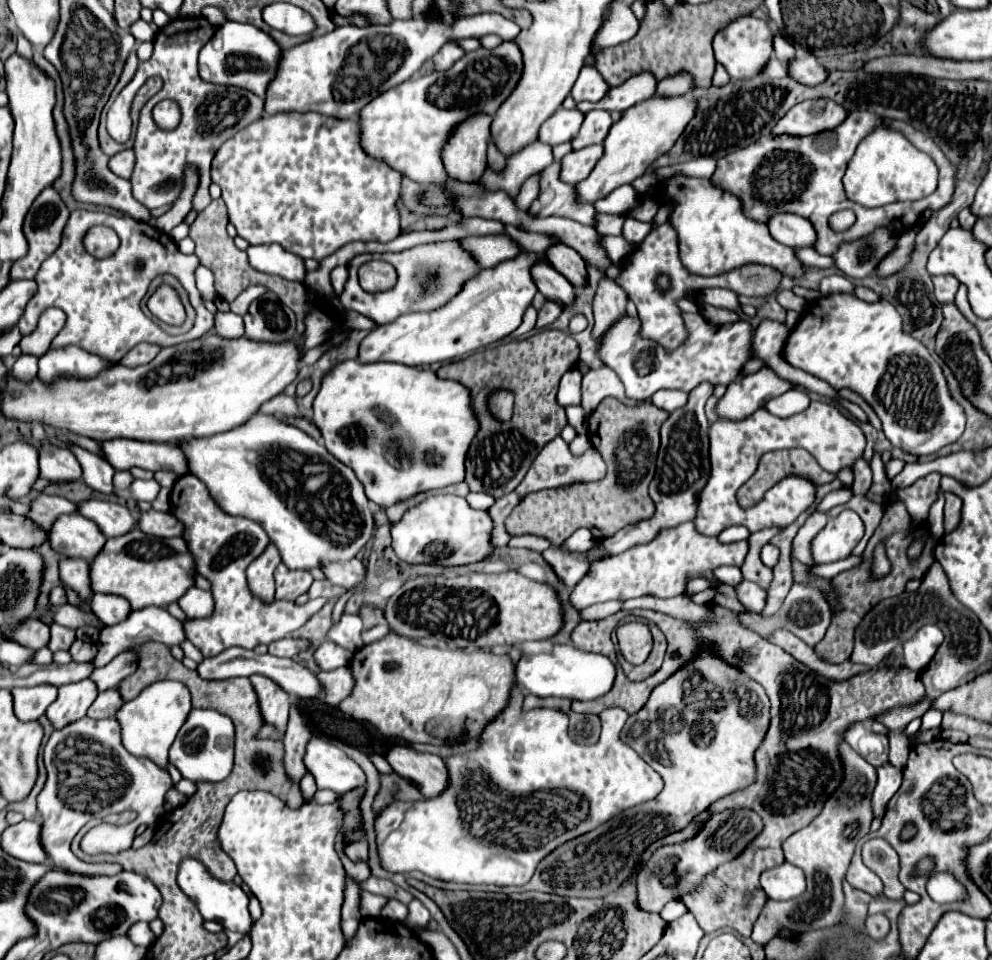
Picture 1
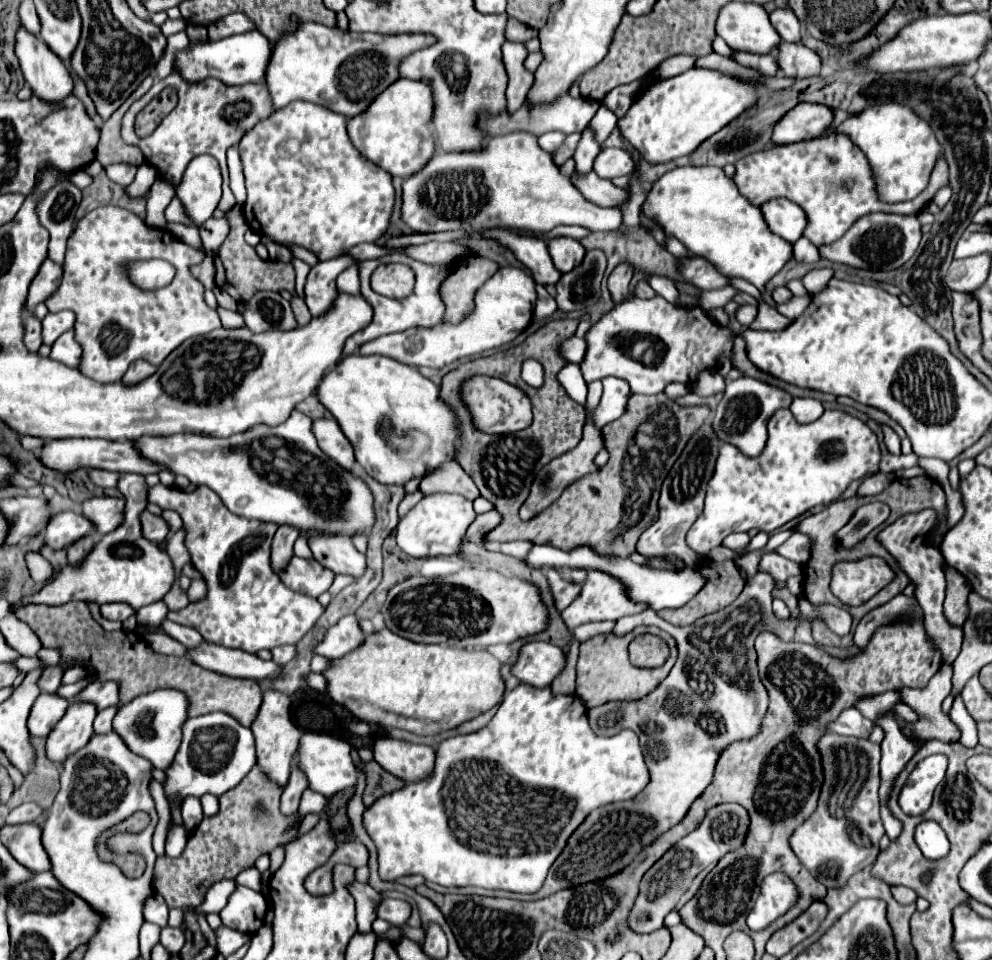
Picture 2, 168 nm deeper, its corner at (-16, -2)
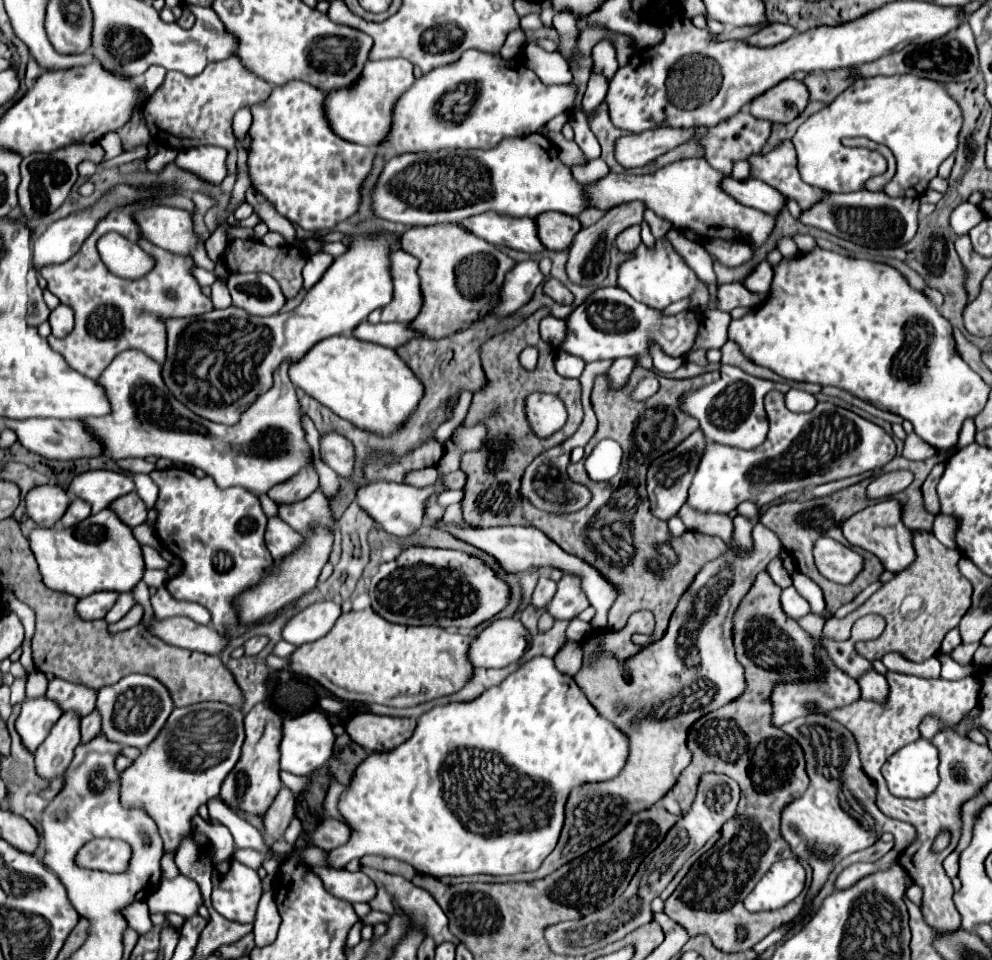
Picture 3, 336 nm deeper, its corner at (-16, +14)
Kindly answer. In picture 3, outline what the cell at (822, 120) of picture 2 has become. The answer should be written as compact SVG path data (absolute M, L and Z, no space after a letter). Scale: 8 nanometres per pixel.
M788 78L766 90L764 94L756 96L756 100L750 102L750 112L756 118L786 124L794 120L806 108L806 104L808 88L800 80Z

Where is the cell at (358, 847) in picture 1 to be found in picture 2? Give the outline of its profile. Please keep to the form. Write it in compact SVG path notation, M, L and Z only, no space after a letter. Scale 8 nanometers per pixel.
M344 842L338 846L338 850L334 852L334 856L330 858L330 864L350 864L354 868L366 866L368 864L368 850L362 842Z

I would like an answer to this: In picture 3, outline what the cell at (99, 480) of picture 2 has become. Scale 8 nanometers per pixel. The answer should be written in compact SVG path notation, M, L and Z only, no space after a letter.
M128 458L128 460L120 460L118 466L120 466L122 470L128 470L130 474L138 474L138 472L150 474L152 470L156 470L156 466L154 466L152 462L148 462L148 460L144 460L144 458Z

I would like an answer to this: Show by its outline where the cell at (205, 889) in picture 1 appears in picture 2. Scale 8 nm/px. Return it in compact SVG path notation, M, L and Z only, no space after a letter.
M236 886L236 890L228 898L228 904L220 910L220 918L222 924L232 930L254 934L264 926L266 908L266 898L260 892L246 886Z

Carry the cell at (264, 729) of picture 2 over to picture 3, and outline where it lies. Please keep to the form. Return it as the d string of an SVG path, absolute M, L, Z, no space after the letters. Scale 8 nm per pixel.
M266 702L258 704L244 718L246 738L244 738L242 754L240 754L240 760L236 762L236 766L232 768L232 772L226 776L222 790L220 790L220 798L224 800L224 804L230 806L230 810L256 814L256 816L264 818L264 814L272 806L276 794L280 792L280 788L282 788L282 782L278 776L278 772L280 772L280 762L278 762L280 720L282 718Z

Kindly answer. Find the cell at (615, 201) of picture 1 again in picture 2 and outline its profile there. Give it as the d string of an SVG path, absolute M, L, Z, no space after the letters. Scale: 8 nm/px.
M590 172L588 176L572 174L570 180L580 188L580 192L584 194L586 200L590 200L590 202L594 202L598 206L620 208L622 204L626 204L630 200L630 192L626 188L616 186L610 180L598 178L594 172Z

